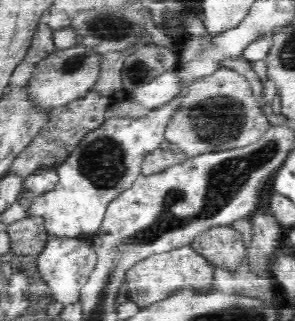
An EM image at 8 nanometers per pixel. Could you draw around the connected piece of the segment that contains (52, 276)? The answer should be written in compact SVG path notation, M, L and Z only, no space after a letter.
M56 236L56 238L46 241L44 248L36 255L38 274L50 287L52 298L63 305L79 300L80 289L86 284L95 262L96 253L94 253L92 242L69 236Z

